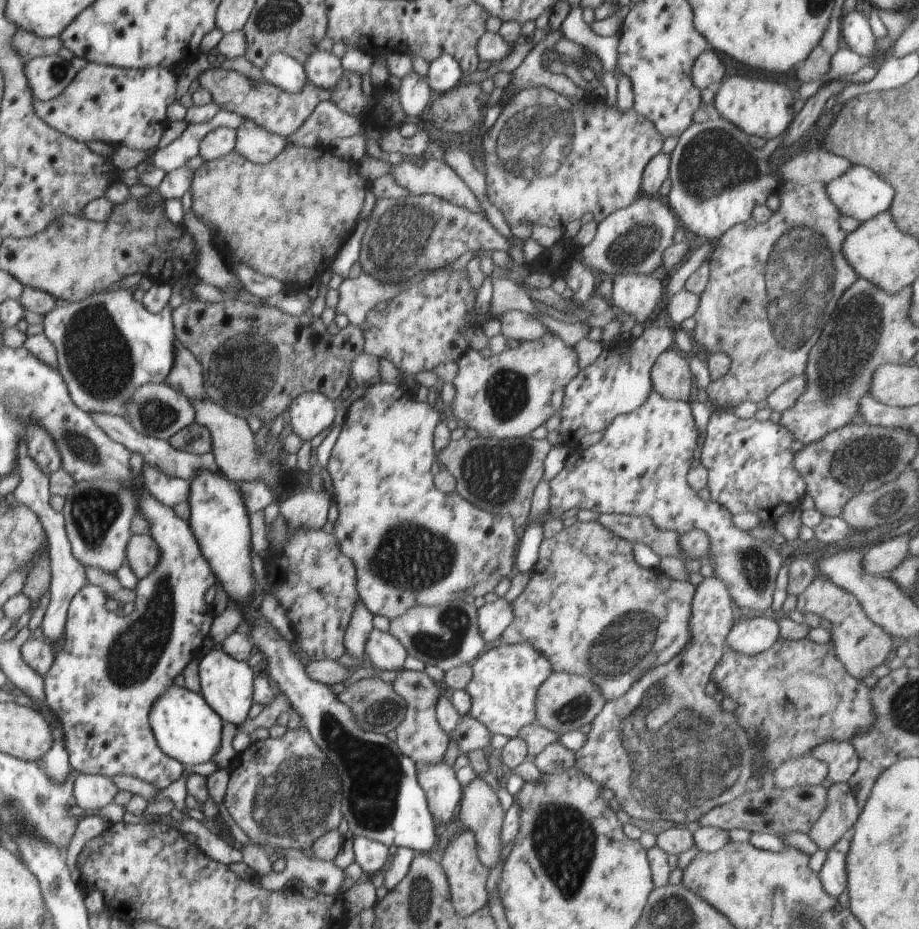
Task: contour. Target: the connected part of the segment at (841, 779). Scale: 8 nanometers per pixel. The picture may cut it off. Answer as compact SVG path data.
M825 741L810 755L827 765L827 779L833 784L848 783L858 769L859 759L849 741Z

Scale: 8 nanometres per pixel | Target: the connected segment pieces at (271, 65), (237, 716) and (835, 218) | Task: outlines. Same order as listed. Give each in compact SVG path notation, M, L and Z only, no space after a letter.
M283 53L274 54L262 72L266 81L288 93L298 93L309 84L304 65Z
M213 648L201 659L199 665L201 696L209 703L214 711L218 712L227 722L232 722L237 726L242 725L250 706L252 706L252 668L246 661L238 661L231 658L224 650Z
M819 181L804 185L780 182L777 193L781 206L767 222L749 219L732 226L719 238L710 259L709 283L699 295L699 306L693 315L697 326L690 334L694 344L708 349L711 355L723 353L731 359L730 371L707 387L712 409L724 406L733 410L747 400L767 400L783 383L804 375L809 353L828 316L844 292L859 279L841 252L847 235L841 226L842 214L830 200L826 186Z

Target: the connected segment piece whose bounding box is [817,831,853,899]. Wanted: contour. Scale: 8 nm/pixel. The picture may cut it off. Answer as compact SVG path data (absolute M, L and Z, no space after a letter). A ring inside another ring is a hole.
M846 832L834 847L826 854L826 860L822 864L822 870L817 874L822 889L827 896L838 899L847 888L847 854L852 832Z

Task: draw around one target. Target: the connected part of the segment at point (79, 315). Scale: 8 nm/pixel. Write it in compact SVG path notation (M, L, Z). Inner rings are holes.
M114 286L105 292L86 300L55 307L43 319L44 335L57 351L57 370L62 370L62 379L70 382L70 393L74 402L82 406L82 411L107 413L124 417L125 405L133 400L136 390L151 383L165 383L177 364L176 324L169 304L160 313L150 313L140 302L132 300L130 289L114 290Z

